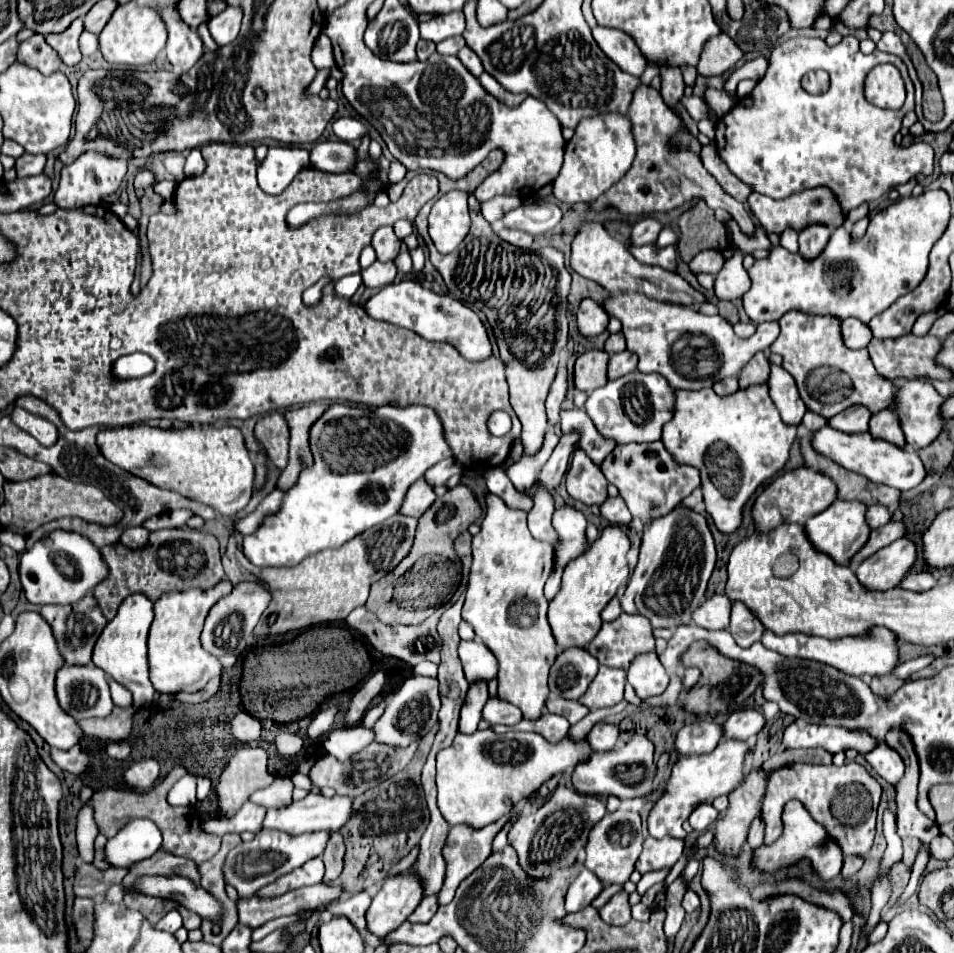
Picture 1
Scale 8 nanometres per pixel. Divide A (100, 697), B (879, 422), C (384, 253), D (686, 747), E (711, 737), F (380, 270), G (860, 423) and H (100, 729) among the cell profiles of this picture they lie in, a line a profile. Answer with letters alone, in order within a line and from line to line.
A
B
C
D E
F
G
H

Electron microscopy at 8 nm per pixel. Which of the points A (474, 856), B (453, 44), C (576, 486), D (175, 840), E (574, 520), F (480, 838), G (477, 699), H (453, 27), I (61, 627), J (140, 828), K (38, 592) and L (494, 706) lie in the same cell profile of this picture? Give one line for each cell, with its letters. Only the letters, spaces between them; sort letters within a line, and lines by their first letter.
A F
B
C
D
E
G
H
I
J
K
L

